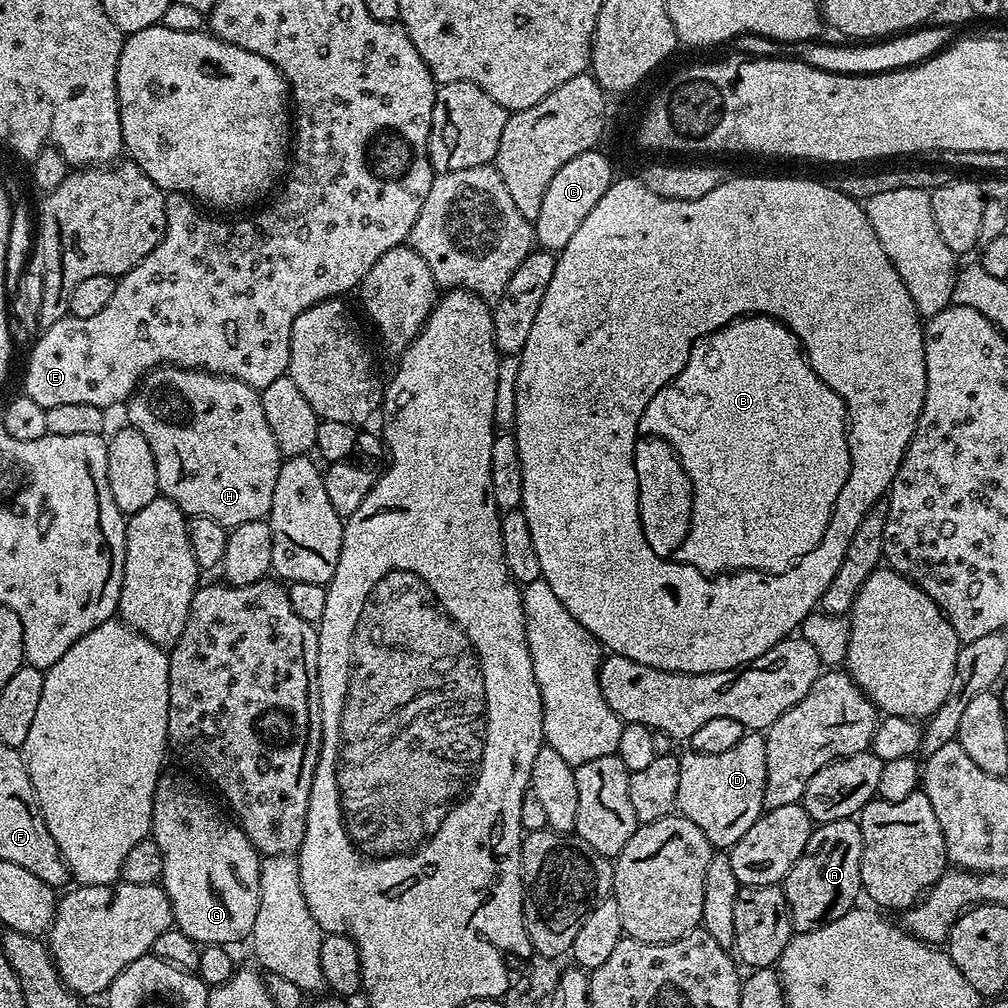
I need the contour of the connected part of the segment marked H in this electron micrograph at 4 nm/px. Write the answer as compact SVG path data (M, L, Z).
M165 366L154 369L141 380L128 397L127 408L127 423L136 428L138 434L150 442L150 450L154 450L160 495L177 504L185 516L214 518L214 522L229 530L267 517L274 502L274 486L278 482L282 457L274 434L270 434L266 416L262 414L257 389L229 376Z

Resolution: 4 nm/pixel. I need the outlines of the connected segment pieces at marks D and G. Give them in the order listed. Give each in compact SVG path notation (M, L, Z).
M756 730L745 731L743 735L737 744L721 752L688 752L680 756L676 799L679 815L694 822L716 850L731 848L765 811L766 742Z
M161 775L156 787L150 836L158 842L158 850L162 850L159 883L170 898L172 923L182 930L182 934L186 934L186 938L194 938L194 942L201 946L231 946L239 940L247 941L252 934L254 918L258 918L262 857L239 823L224 820L215 802L203 796L194 781L184 776L168 775Z

